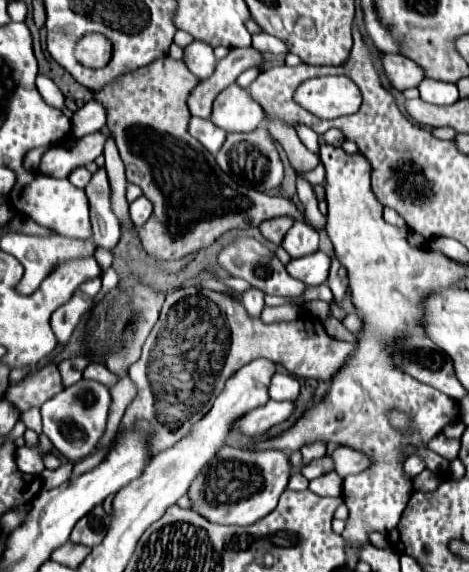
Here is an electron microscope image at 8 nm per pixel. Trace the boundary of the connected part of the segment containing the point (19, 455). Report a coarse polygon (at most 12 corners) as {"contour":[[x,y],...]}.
{"contour":[[40,433],[38,445],[18,447],[16,465],[40,475],[54,445]]}

